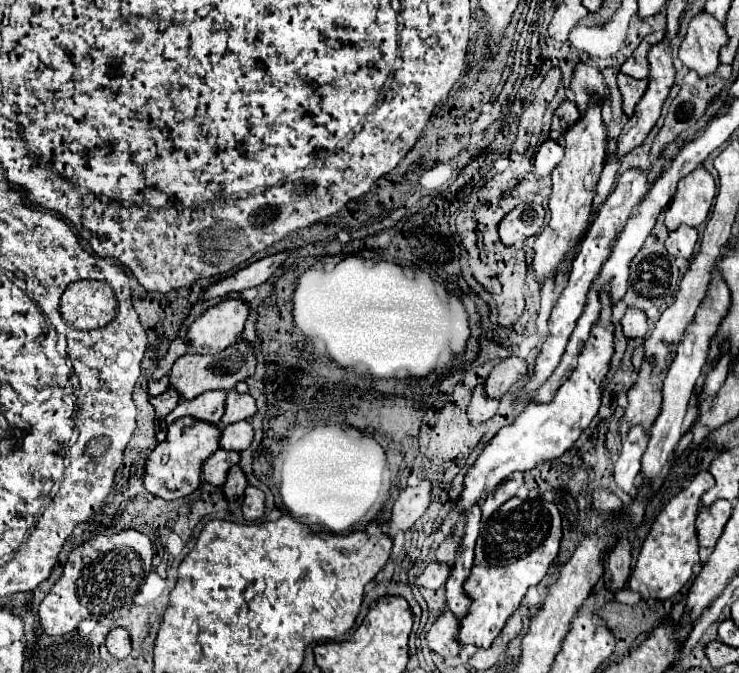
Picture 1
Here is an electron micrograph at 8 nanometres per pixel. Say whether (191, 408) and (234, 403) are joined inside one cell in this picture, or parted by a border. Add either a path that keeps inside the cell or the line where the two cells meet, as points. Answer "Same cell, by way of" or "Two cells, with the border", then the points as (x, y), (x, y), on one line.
Two cells, with the border (223, 426), (221, 418), (223, 417), (225, 411), (226, 391)

